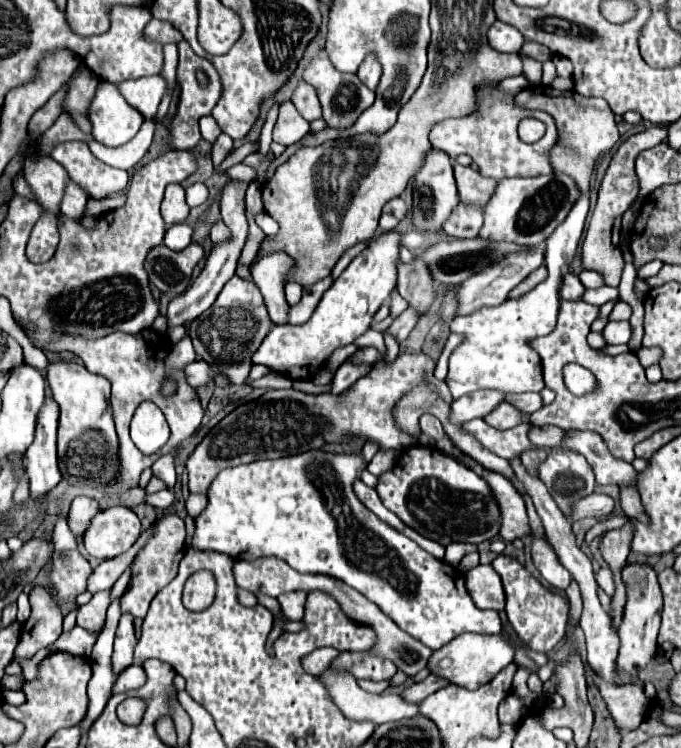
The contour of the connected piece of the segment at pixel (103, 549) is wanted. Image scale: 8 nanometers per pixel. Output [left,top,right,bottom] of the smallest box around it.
[83,506,141,560]

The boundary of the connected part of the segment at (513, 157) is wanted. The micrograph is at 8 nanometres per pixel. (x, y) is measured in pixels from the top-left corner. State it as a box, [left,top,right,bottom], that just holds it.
[429,86,557,180]

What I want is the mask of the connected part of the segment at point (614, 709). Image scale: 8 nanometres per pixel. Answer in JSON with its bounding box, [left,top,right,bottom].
[595,678,649,732]

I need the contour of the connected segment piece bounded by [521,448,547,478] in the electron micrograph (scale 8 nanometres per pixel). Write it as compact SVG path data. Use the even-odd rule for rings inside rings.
M533 448L533 450L527 450L525 454L521 454L521 464L529 470L529 474L533 474L537 478L537 466L541 466L541 462L545 458L547 458L547 450Z

